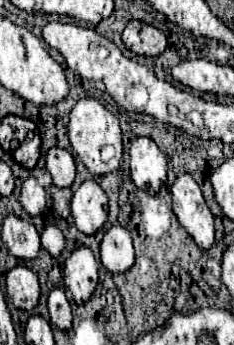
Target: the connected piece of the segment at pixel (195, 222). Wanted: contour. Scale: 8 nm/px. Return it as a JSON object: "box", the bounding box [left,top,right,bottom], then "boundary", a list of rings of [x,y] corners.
{"box":[171,173,215,249],"boundary":[[[189,173],[179,175],[171,187],[171,195],[173,195],[173,211],[179,223],[187,229],[187,233],[195,239],[195,243],[201,249],[209,249],[215,237],[213,215],[203,199],[197,181]]]}

